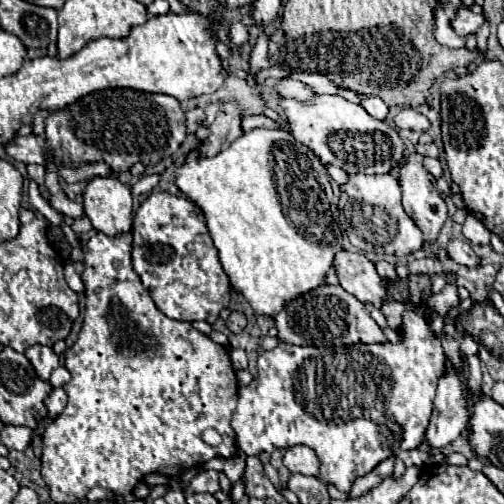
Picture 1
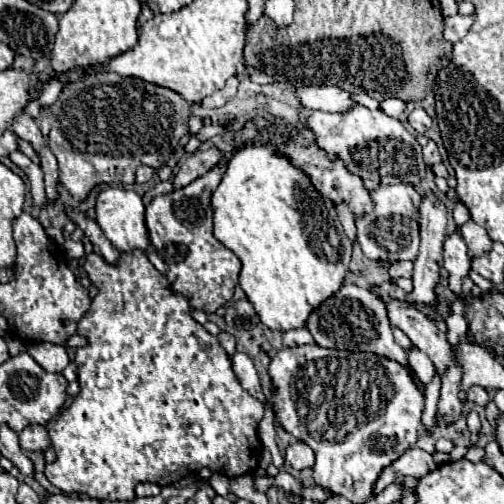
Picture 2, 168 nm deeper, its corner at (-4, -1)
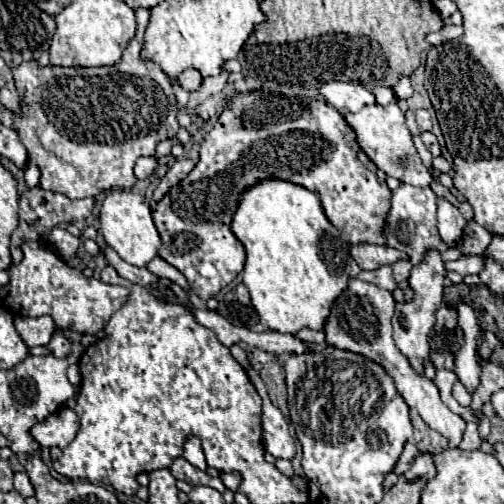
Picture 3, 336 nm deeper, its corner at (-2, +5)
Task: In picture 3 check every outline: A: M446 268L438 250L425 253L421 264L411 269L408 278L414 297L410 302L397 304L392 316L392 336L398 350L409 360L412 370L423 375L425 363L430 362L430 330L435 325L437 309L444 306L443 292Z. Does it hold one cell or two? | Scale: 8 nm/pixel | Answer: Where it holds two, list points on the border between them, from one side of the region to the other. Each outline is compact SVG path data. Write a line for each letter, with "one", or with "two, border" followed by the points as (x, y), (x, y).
A: one

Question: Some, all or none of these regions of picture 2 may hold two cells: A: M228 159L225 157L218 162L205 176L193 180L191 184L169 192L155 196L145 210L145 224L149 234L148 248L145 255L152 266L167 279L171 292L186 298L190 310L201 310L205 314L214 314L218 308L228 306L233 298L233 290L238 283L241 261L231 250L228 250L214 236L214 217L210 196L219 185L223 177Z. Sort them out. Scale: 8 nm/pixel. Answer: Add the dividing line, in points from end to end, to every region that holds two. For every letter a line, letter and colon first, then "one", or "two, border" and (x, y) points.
A: one

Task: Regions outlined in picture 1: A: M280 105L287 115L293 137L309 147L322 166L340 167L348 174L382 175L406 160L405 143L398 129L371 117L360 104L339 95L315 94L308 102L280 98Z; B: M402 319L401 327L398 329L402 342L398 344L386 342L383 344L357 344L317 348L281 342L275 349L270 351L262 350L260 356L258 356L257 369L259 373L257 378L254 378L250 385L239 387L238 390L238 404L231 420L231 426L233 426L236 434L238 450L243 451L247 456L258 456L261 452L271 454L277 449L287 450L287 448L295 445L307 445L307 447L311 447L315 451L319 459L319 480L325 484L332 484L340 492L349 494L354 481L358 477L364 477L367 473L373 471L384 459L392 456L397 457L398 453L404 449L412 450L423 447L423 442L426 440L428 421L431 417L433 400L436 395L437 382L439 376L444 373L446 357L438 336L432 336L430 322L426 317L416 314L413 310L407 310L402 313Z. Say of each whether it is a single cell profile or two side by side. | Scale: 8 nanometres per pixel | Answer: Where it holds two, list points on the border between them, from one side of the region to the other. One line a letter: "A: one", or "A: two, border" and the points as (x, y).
A: one
B: one

